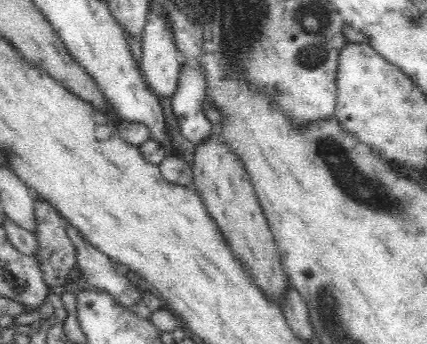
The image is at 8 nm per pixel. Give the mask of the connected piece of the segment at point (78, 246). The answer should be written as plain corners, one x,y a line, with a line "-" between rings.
65,219
65,229
68,233
69,239
72,241
74,248
76,249
76,265
80,268
82,276
75,283
63,284
60,288
50,288
49,293
51,297
61,296
66,290
72,290
76,292
77,290
85,290
85,287
95,288
96,290
103,290
107,292
111,297
115,298
116,301
120,302
121,305
130,310
130,312
135,313
135,315
143,318
150,318
151,310
147,307
147,304
143,301
143,292
138,289
134,289
127,281
126,277
119,276
113,268
114,262
107,257
104,252
99,251
94,248
77,229
71,227

